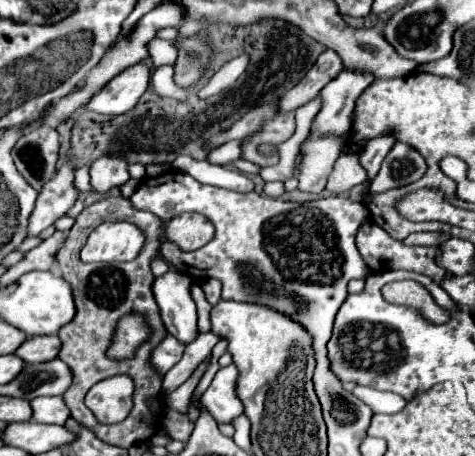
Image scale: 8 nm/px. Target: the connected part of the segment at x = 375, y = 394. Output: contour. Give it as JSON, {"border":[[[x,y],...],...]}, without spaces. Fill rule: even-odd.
{"border":[[[355,386],[353,394],[365,402],[373,412],[381,412],[381,414],[395,414],[401,412],[405,408],[405,400],[397,398],[397,394],[389,394],[389,392],[379,392],[379,390],[369,390],[367,386]]]}

